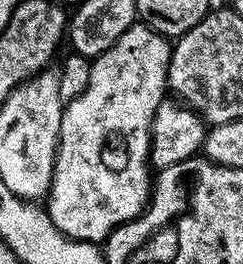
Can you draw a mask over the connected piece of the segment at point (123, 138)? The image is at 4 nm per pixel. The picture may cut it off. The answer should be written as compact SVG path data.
M134 23L103 55L92 58L91 79L87 79L83 95L62 108L61 142L57 144L47 212L55 227L59 227L66 237L104 243L120 225L135 220L145 212L151 196L151 129L155 111L167 97L172 54L170 38L157 33L150 25Z

